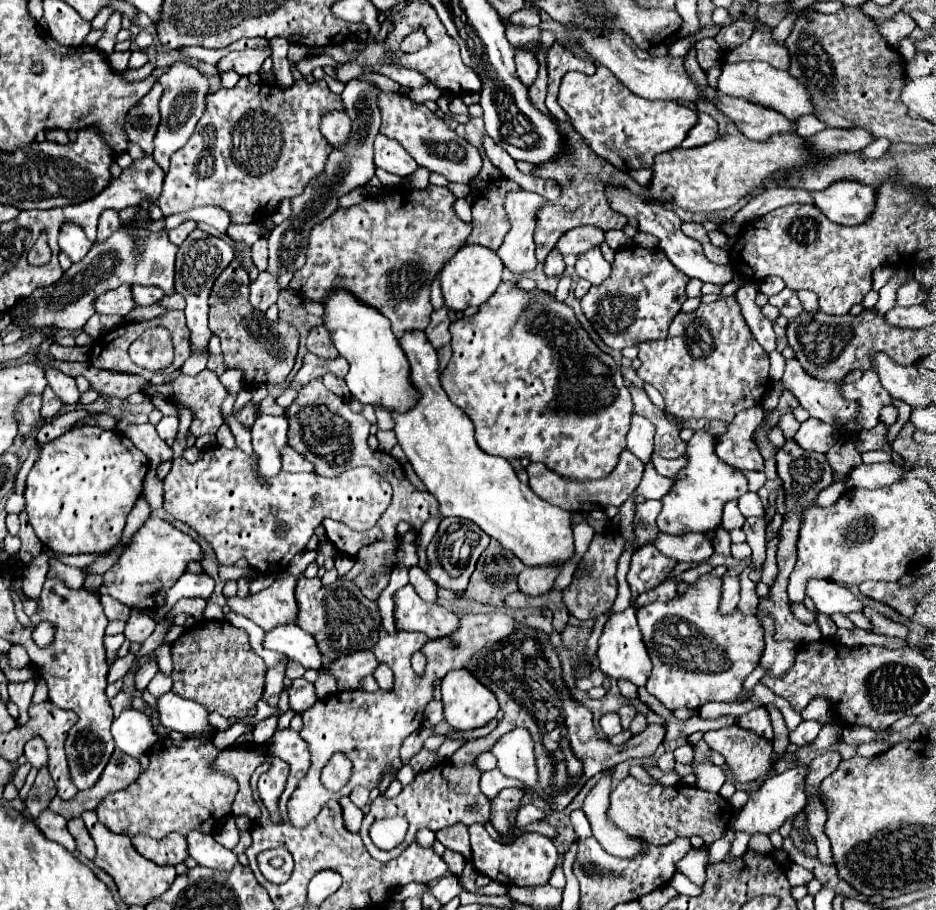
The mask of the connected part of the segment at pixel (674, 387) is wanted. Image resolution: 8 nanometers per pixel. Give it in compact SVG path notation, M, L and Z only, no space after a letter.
M734 296L720 298L710 304L700 304L692 314L678 314L670 326L666 340L644 342L638 346L642 366L636 370L644 382L650 382L664 398L666 412L678 418L708 418L732 422L732 418L746 408L760 406L768 384L768 354L754 340L744 316L740 314Z

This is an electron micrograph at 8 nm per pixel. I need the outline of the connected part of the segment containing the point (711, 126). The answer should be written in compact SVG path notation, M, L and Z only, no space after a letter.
M698 112L698 122L690 128L688 136L682 140L680 148L698 148L710 144L718 138L718 124L710 114Z

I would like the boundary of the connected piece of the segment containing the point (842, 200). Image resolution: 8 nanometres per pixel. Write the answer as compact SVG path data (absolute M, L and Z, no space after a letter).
M838 182L828 190L812 192L814 204L840 226L858 226L866 222L876 208L876 192L860 182Z

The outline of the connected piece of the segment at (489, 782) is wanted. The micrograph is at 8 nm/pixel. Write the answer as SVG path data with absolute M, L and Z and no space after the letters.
M494 768L494 770L490 770L490 772L484 772L484 774L481 774L480 789L485 796L490 798L490 800L492 800L492 798L494 798L494 796L496 796L496 794L502 790L502 788L510 788L510 786L514 786L514 788L520 788L520 790L524 792L521 805L516 810L512 811L509 817L509 821L513 826L516 822L516 816L519 809L522 806L531 803L529 790L524 784L522 784L522 782L518 782L518 780L512 780L512 778L506 778L506 776L502 776L498 768Z

